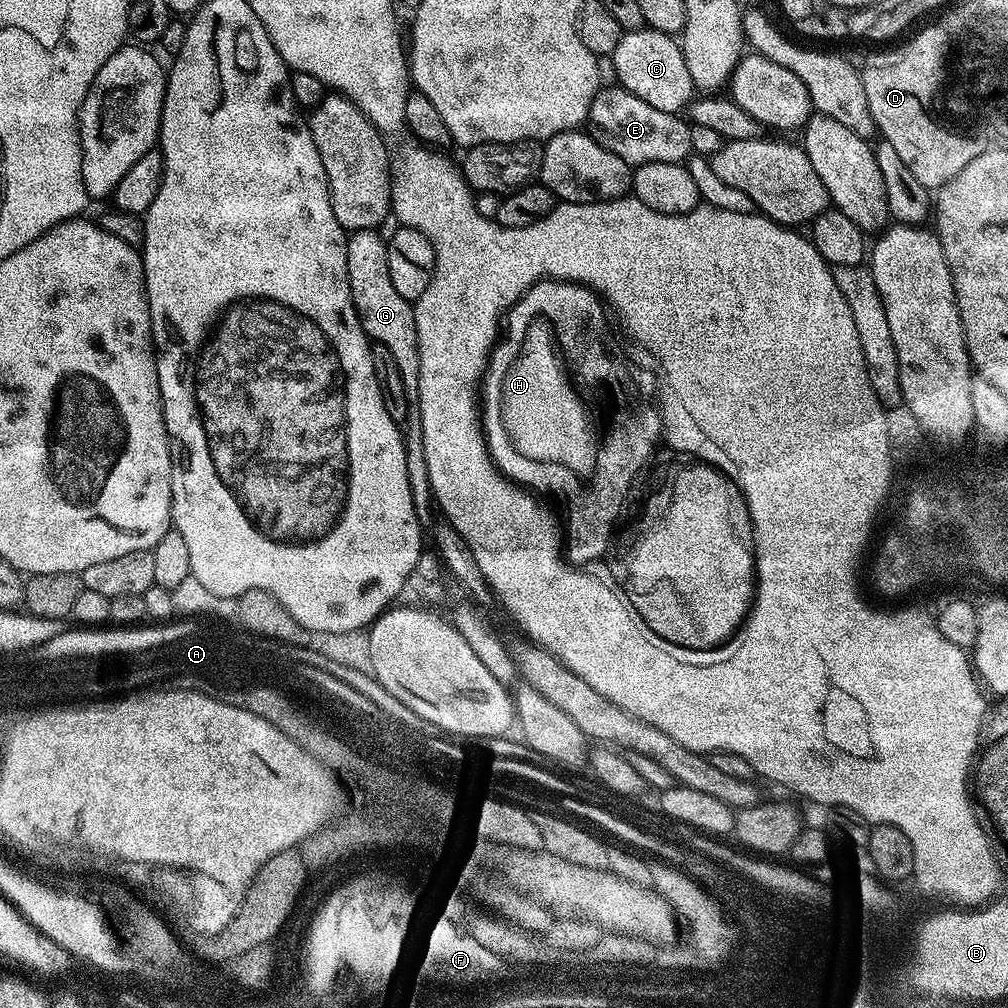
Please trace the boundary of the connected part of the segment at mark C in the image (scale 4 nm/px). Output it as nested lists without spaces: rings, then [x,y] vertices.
[[[647,26],[637,32],[624,32],[612,52],[610,63],[620,79],[617,80],[619,87],[642,98],[642,102],[650,102],[654,110],[680,114],[694,99],[694,85],[690,70],[686,70],[683,47],[672,40],[675,39],[669,33],[659,32]]]

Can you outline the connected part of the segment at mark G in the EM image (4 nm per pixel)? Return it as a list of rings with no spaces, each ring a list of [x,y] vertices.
[[[367,228],[353,232],[348,237],[346,270],[350,282],[352,305],[369,341],[386,346],[386,350],[390,350],[390,356],[398,366],[398,374],[402,374],[402,382],[406,386],[409,401],[416,402],[420,369],[416,310],[413,301],[402,298],[402,294],[394,290],[394,282],[390,279],[388,242],[383,235],[380,237],[380,234],[377,229]]]

